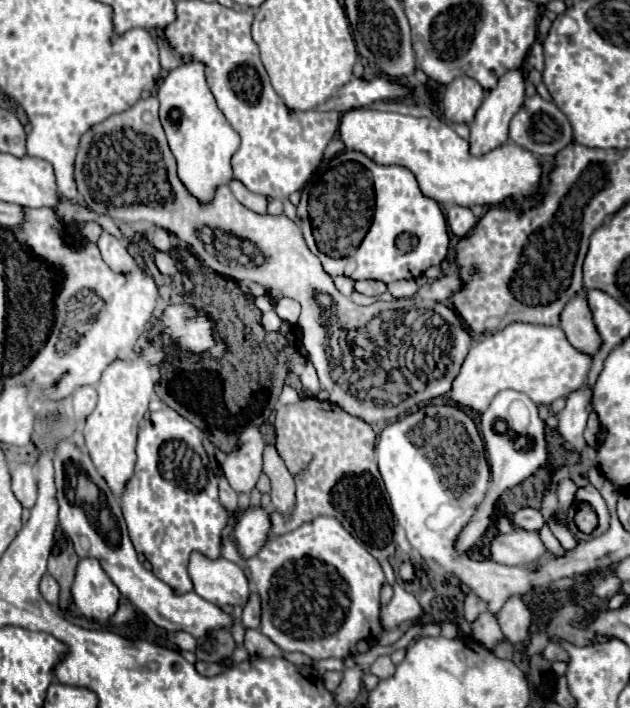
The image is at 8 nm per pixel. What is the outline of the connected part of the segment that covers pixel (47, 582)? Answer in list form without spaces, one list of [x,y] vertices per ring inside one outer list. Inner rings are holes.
[[[46,574],[44,580],[40,582],[40,592],[42,592],[42,596],[44,596],[46,602],[58,604],[58,598],[60,598],[60,586],[58,586],[58,582],[56,582],[50,574]]]

